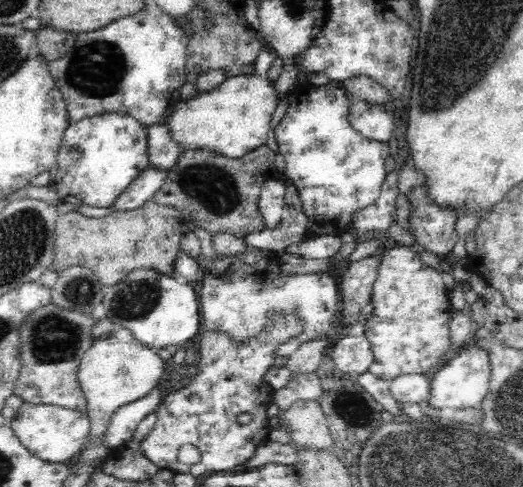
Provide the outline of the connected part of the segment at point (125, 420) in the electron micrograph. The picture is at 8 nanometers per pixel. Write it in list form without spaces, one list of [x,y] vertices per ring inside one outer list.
[[[156,386],[148,395],[142,397],[142,399],[120,407],[114,413],[104,437],[110,449],[122,446],[130,441],[140,421],[143,421],[146,415],[155,413],[155,409],[159,407],[162,399],[158,387],[160,386]]]

